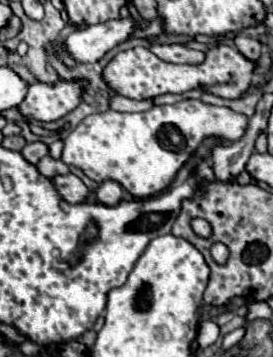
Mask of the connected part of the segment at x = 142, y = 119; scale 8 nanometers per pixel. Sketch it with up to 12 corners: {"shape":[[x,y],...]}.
{"shape":[[182,100],[102,112],[64,138],[64,162],[134,198],[166,190],[206,136],[244,114]]}

